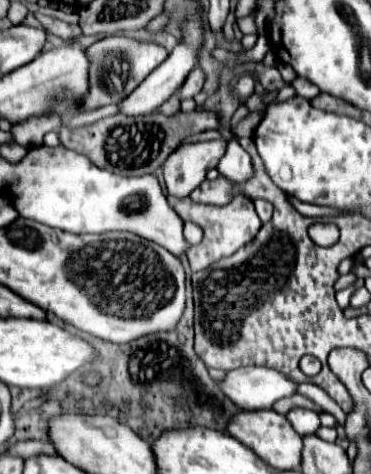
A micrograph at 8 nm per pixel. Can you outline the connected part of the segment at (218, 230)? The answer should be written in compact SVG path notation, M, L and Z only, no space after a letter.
M236 194L236 196L232 198L232 202L228 202L226 206L198 204L198 202L194 202L194 200L190 200L190 198L172 198L172 196L168 196L168 204L174 208L174 212L176 212L184 222L194 222L194 224L198 224L198 226L202 228L202 232L204 232L202 242L186 252L192 272L198 272L198 270L202 270L202 268L214 264L216 260L234 254L238 248L242 248L246 242L250 242L250 240L258 234L258 228L262 226L260 218L258 218L258 214L256 214L256 210L254 210L254 202L248 200L248 198L242 196L242 194Z

